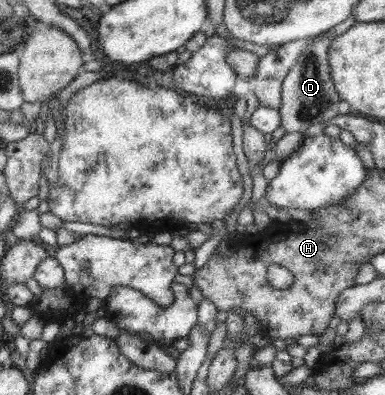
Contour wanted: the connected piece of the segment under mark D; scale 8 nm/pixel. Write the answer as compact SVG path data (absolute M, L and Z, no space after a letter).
M317 36L315 40L303 50L297 58L297 62L285 76L281 89L281 107L278 112L281 114L281 125L285 128L285 134L293 131L304 131L313 123L321 123L337 117L339 114L339 103L341 98L335 90L335 84L329 74L329 43L333 43L331 36Z

